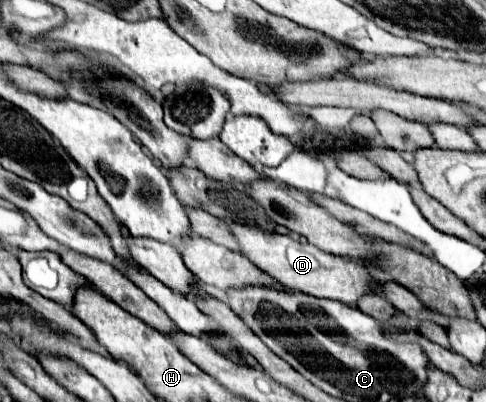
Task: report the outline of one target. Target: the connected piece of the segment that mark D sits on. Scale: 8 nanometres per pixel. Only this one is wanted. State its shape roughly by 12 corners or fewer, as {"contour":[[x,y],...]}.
{"contour":[[226,225],[240,253],[290,291],[346,305],[362,263],[258,225]]}

